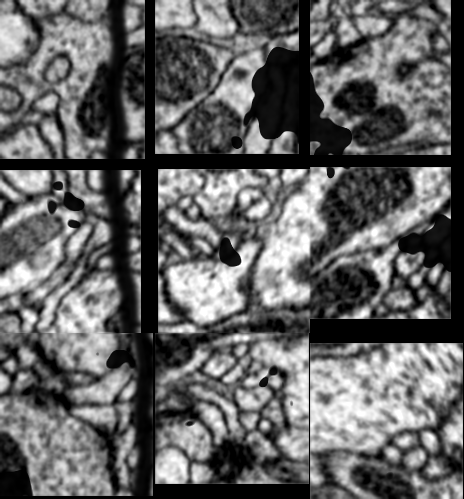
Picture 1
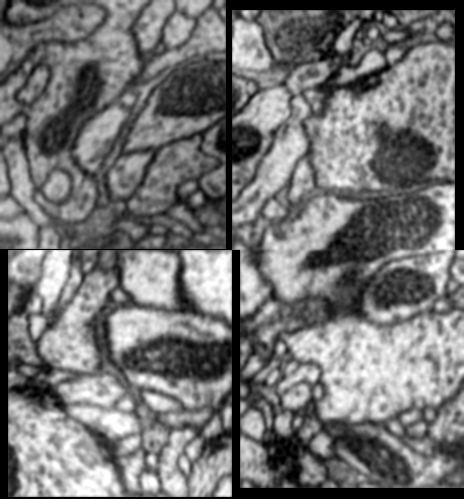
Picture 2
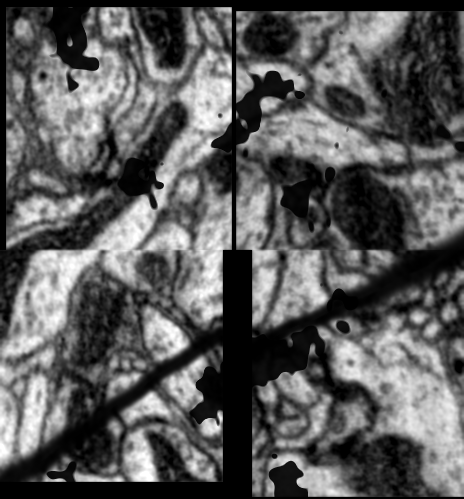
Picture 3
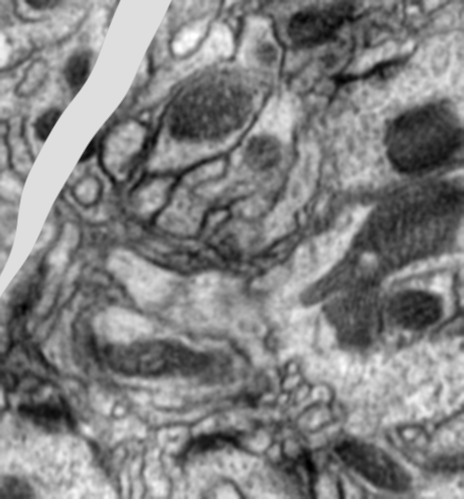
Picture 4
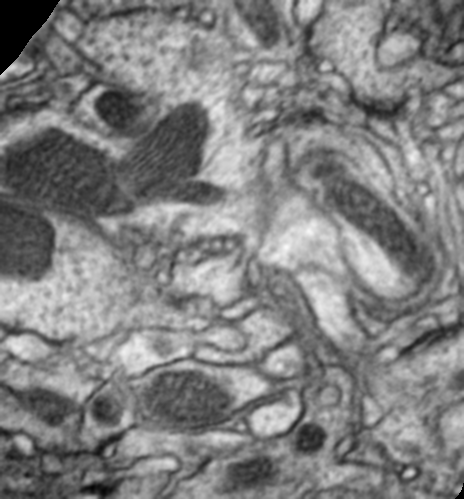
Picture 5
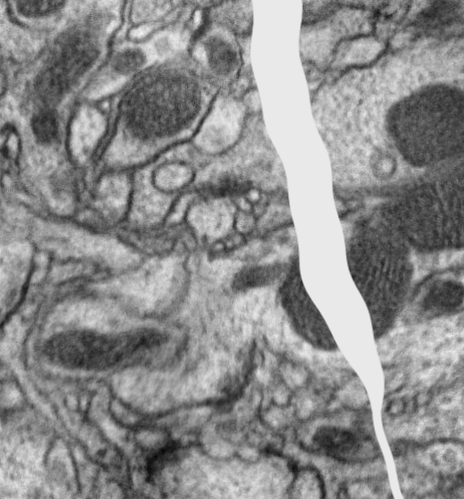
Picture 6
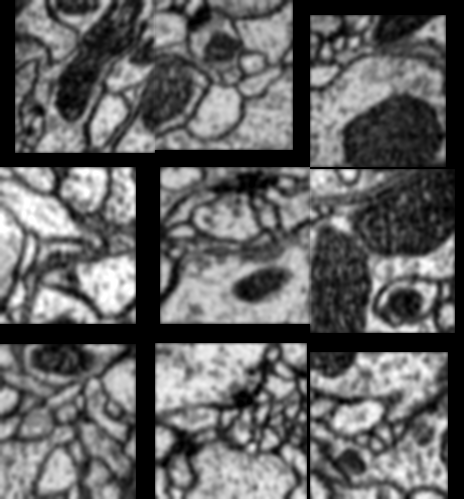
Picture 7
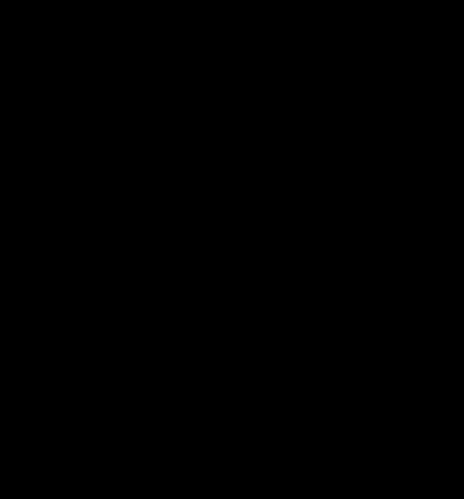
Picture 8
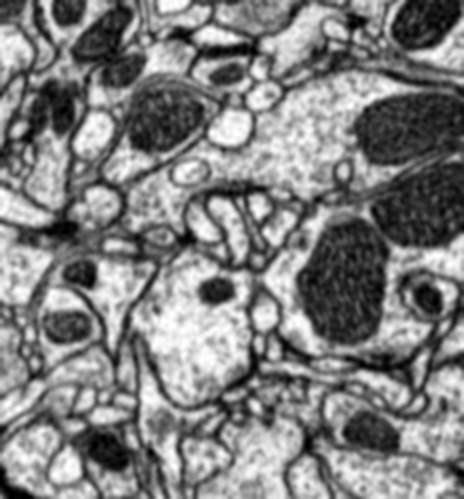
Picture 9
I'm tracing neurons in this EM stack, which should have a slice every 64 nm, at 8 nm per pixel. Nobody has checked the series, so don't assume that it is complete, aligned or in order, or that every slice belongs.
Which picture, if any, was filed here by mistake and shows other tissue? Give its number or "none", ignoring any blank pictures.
3

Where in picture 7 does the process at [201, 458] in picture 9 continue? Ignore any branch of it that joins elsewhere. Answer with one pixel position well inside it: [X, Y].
[181, 475]

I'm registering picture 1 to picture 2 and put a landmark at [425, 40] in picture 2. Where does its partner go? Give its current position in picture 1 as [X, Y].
[404, 11]

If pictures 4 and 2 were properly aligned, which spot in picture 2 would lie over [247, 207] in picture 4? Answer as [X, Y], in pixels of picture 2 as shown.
[219, 178]

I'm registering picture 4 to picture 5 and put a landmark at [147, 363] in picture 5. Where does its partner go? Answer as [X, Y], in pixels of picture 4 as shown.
[259, 123]

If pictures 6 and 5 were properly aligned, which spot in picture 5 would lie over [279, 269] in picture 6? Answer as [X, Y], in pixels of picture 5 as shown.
[181, 193]

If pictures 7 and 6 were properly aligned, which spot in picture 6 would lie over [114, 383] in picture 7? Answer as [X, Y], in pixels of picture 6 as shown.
[124, 377]

